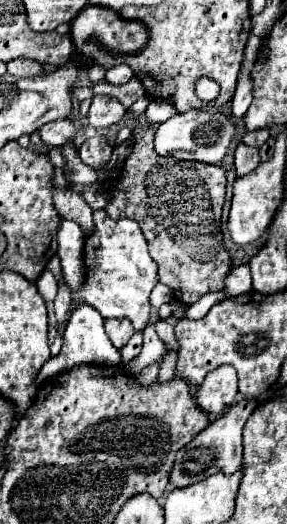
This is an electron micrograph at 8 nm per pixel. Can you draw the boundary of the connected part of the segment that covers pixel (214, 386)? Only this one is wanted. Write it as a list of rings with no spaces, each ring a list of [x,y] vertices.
[[[217,367],[209,373],[197,391],[197,405],[209,415],[223,415],[237,397],[237,373],[233,367]]]

